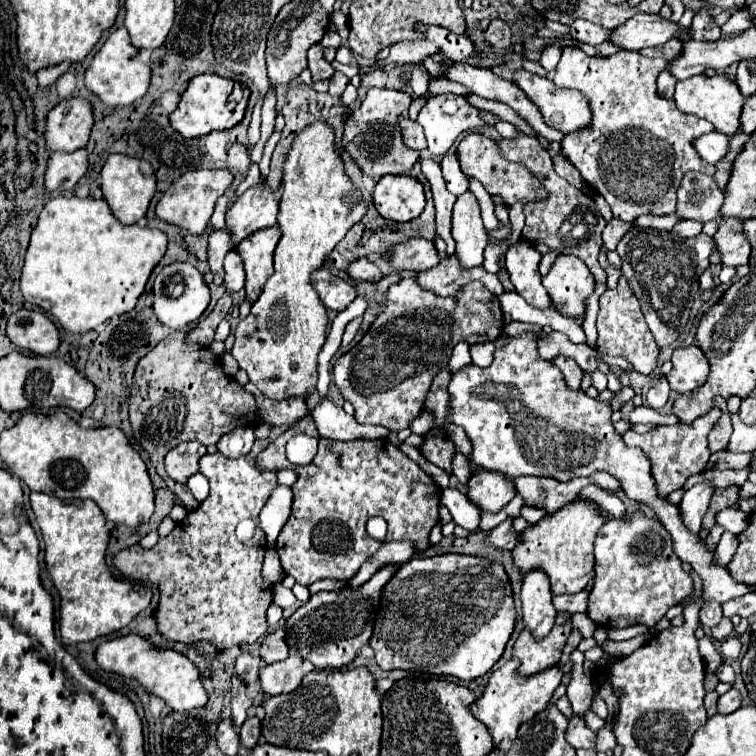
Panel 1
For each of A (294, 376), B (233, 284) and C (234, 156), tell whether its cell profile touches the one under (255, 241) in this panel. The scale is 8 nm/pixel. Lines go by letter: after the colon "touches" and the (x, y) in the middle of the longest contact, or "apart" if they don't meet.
A: touches (272, 263)
B: touches (243, 266)
C: apart

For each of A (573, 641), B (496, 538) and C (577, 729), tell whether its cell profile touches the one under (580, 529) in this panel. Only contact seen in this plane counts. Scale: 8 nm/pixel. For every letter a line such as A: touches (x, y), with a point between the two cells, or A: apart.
A: apart
B: touches (518, 543)
C: apart

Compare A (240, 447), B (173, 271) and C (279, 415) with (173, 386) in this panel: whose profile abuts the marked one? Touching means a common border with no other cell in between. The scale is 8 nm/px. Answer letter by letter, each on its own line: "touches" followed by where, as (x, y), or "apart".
A: touches (232, 430)
B: touches (178, 329)
C: touches (255, 401)

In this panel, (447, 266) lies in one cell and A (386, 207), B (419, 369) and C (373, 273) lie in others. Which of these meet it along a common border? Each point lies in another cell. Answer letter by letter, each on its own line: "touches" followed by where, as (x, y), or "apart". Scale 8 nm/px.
A: apart
B: touches (456, 290)
C: apart

